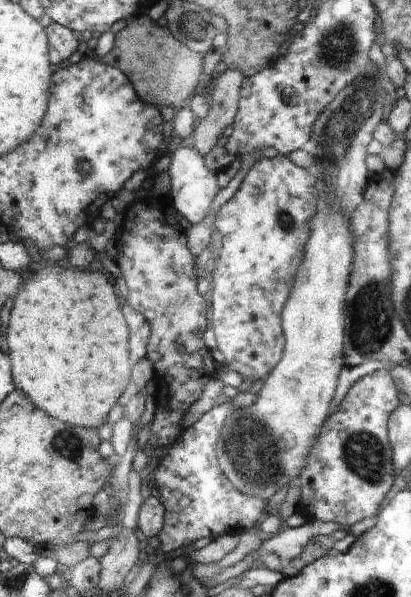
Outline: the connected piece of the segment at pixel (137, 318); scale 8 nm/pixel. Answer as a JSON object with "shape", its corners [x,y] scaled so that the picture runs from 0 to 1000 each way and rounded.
{"shape":[[[299,509],[299,531],[316,551],[316,600],[321,608],[333,608],[355,600],[355,581],[365,563],[365,544],[345,524],[324,514]]]}

